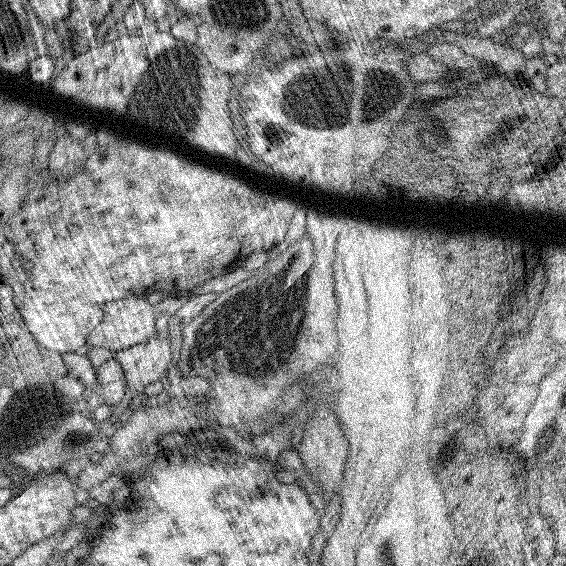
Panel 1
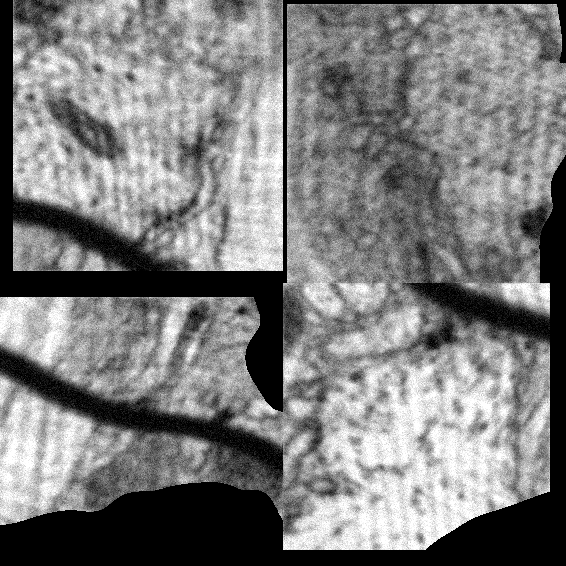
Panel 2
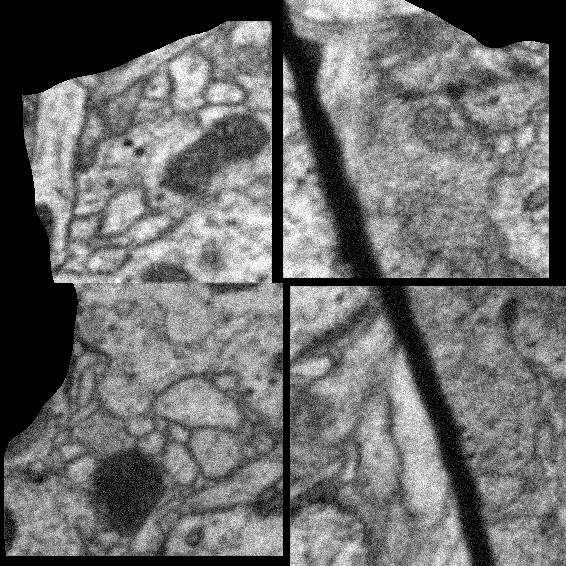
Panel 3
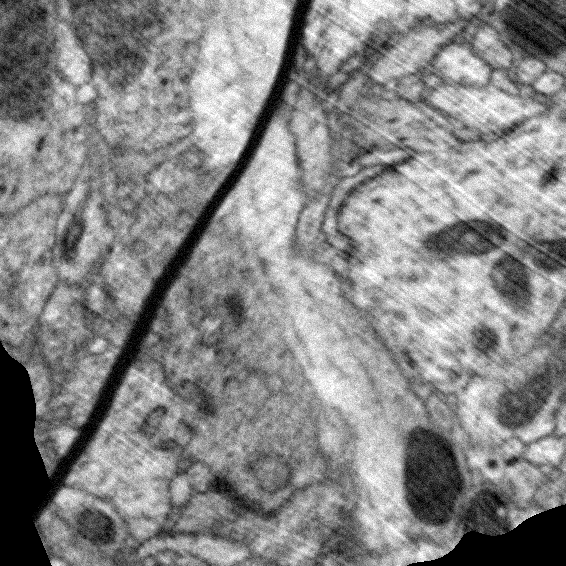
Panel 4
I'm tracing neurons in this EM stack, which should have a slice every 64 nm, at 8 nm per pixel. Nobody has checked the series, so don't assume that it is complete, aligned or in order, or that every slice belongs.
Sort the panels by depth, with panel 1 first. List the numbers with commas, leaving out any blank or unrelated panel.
1, 2, 3, 4

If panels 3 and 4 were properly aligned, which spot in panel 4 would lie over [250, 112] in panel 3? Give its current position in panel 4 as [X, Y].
[511, 435]

